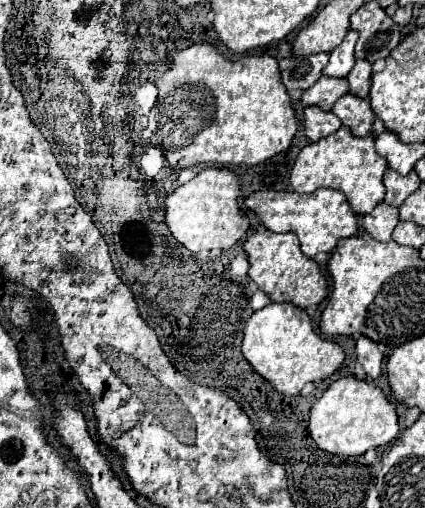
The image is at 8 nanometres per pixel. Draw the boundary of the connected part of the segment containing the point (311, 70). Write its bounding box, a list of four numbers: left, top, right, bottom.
[279,53,329,91]

